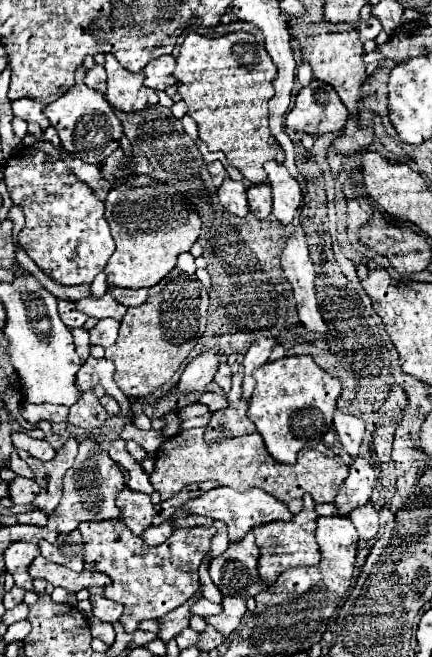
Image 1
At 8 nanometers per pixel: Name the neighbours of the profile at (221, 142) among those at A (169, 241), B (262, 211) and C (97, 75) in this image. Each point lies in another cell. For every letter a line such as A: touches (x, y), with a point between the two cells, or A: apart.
A: apart
B: touches (257, 183)
C: apart

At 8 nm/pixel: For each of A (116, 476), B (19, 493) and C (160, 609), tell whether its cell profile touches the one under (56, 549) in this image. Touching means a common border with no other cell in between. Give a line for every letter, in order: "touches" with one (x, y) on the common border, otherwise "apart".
A: touches (67, 531)
B: apart
C: touches (83, 547)

